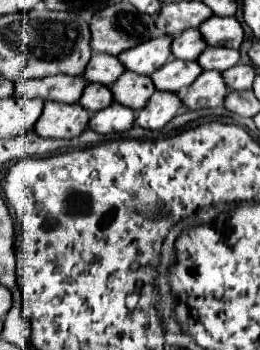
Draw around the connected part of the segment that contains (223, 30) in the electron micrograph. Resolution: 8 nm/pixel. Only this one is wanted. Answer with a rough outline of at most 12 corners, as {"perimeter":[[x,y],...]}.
{"perimeter":[[210,16],[198,30],[208,46],[238,50],[244,30],[236,18]]}

